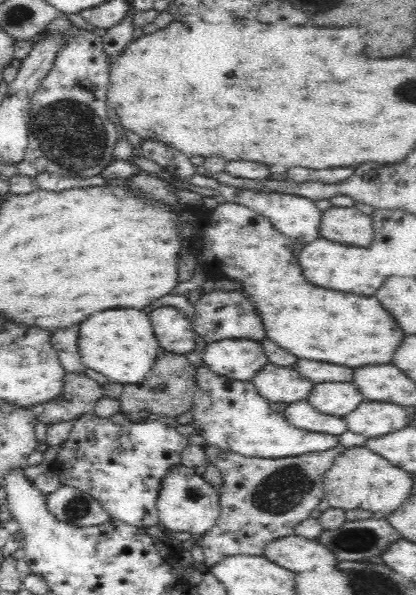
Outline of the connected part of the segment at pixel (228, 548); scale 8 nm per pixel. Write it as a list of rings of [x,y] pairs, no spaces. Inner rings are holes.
[[[339,444],[337,448],[331,448],[327,452],[313,452],[313,454],[276,459],[244,457],[234,452],[221,453],[216,458],[214,465],[219,468],[223,476],[223,485],[218,487],[222,509],[213,528],[202,534],[201,548],[205,556],[203,568],[212,567],[226,556],[261,556],[264,547],[268,544],[267,542],[293,535],[295,527],[300,522],[309,518],[310,515],[314,515],[315,508],[324,498],[323,477],[333,464],[333,460],[343,450],[345,448]]]

